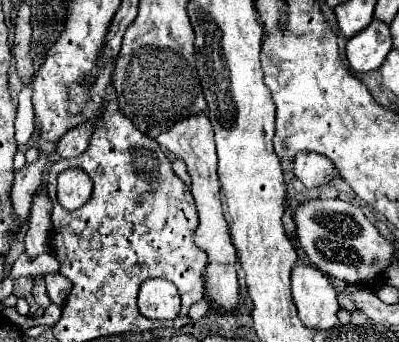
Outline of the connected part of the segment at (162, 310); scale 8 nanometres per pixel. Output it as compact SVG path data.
M147 279L139 291L139 311L149 319L175 319L181 309L177 287L167 279Z

